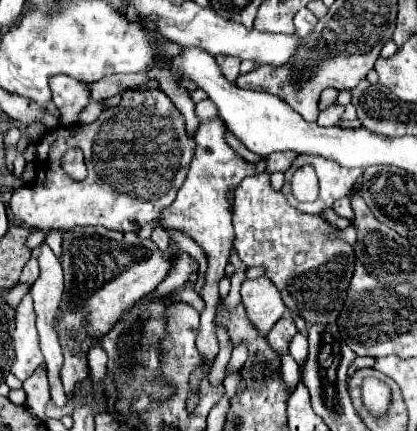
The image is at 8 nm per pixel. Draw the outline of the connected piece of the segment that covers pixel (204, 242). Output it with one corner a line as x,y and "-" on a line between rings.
219,119
201,123
197,135
195,135
195,155
191,159
187,179
183,187
177,193
177,199
169,209
161,213
161,223
165,229
175,229
179,233
185,233
191,237
205,253
207,257
207,273
205,273
205,285
201,289
201,297
205,301
205,309
201,313
199,333
197,333
197,351
203,357
199,367
193,369
189,377
189,397
187,397
187,409
193,413
193,409
199,403
199,387
205,375
205,369
215,361
219,355
219,341
215,333
215,309
221,301
219,297
219,281
225,277
225,265
229,257
229,249
233,247
233,225
231,225
231,209
227,203
227,189
237,187
241,179
249,175
257,175
259,171
253,169
251,163
241,159
227,143
225,143
225,125

